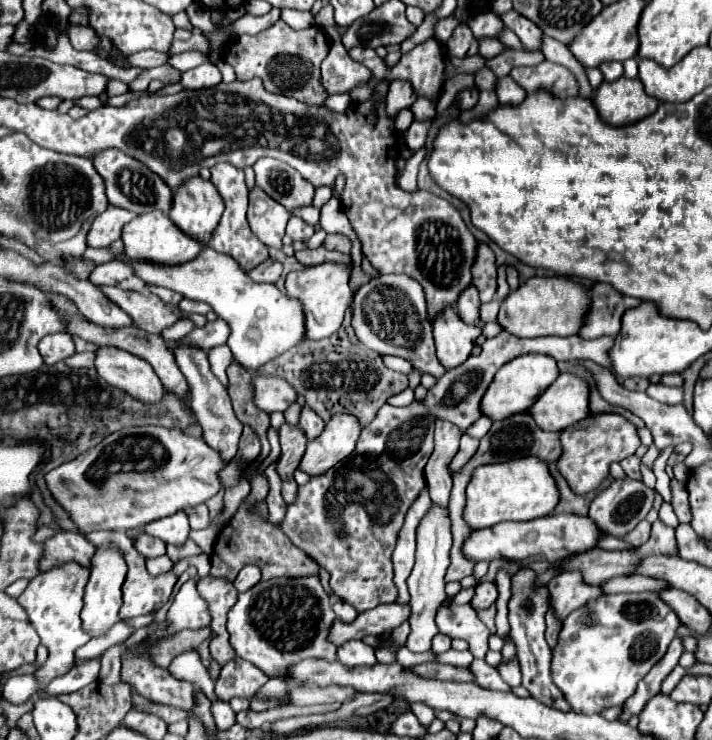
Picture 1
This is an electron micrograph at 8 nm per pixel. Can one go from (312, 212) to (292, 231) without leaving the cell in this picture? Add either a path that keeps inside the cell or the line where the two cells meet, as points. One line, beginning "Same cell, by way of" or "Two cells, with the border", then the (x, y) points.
Two cells, with the border (292, 215), (296, 215), (297, 217), (303, 219), (305, 223), (314, 226)

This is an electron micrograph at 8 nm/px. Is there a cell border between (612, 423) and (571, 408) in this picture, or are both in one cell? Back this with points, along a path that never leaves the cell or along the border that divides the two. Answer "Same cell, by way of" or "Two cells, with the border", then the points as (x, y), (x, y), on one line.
Two cells, with the border (560, 432), (563, 429), (566, 429), (567, 427), (570, 427), (571, 425), (578, 423), (579, 421), (585, 420), (585, 417), (588, 417), (591, 414)

